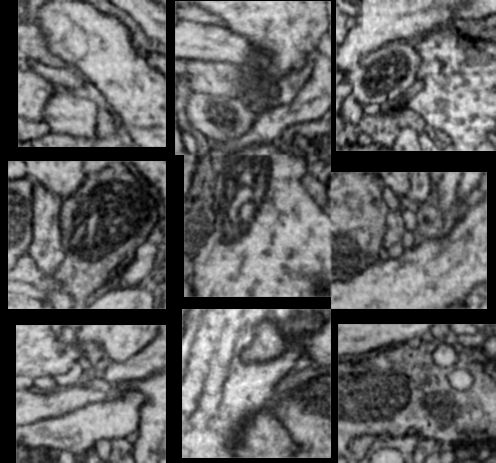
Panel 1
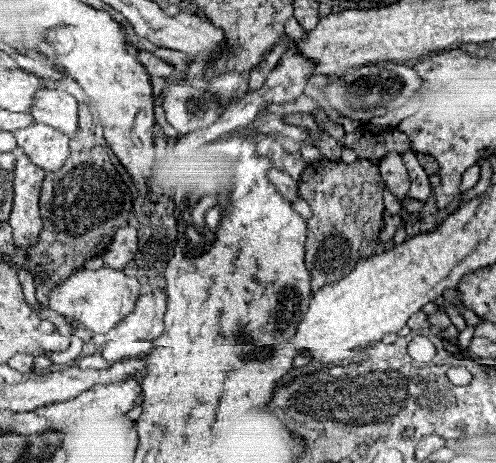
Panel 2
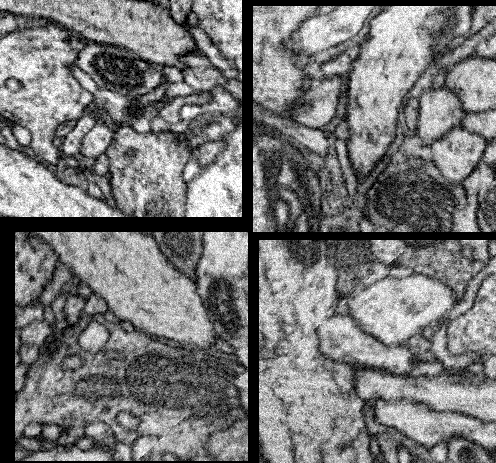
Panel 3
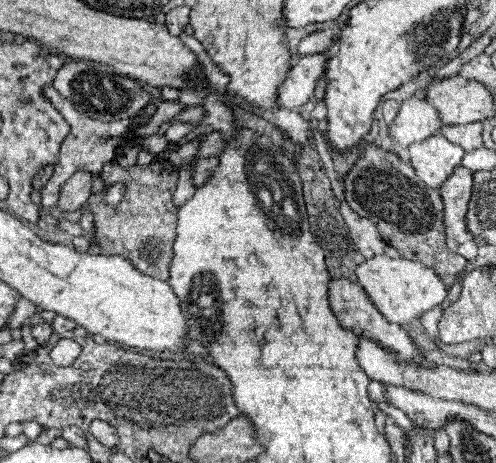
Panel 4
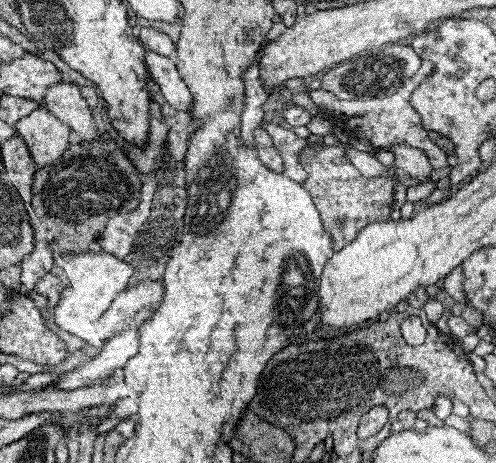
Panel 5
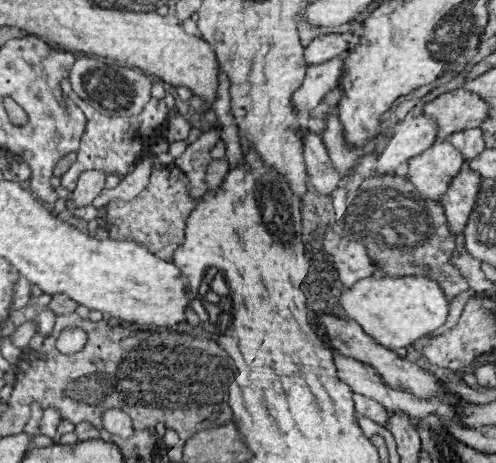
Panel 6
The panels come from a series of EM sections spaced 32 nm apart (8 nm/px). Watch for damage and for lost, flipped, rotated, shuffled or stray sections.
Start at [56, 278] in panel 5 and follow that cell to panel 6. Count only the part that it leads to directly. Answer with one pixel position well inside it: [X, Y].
[408, 234]

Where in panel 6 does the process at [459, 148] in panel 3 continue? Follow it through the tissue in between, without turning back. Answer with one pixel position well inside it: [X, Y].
[431, 173]

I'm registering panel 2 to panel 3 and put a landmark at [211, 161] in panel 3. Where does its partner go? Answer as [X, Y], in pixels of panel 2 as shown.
[278, 192]

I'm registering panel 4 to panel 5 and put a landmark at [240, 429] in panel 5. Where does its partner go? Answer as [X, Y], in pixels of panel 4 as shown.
[246, 437]

